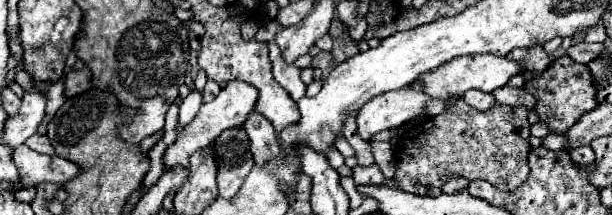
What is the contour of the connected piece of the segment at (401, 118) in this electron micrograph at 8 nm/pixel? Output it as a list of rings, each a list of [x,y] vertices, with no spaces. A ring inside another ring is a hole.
[[[420,85],[376,95],[372,97],[372,101],[364,103],[364,107],[356,115],[358,135],[368,141],[372,135],[384,129],[404,125],[414,117],[420,117],[426,101],[430,99],[432,97],[428,97]]]

